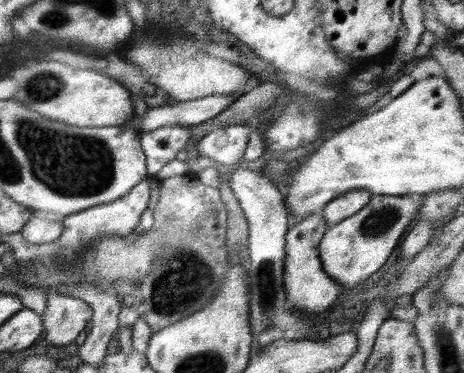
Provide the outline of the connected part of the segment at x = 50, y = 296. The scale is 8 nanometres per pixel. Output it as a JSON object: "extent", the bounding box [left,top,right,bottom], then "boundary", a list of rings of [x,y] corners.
{"extent":[42,286,92,346],"boundary":[[[48,286],[47,290],[47,308],[42,316],[42,325],[46,332],[44,345],[52,344],[54,346],[70,345],[76,341],[78,335],[84,331],[86,323],[92,319],[91,307],[78,298],[68,297],[59,294],[53,286]]]}

